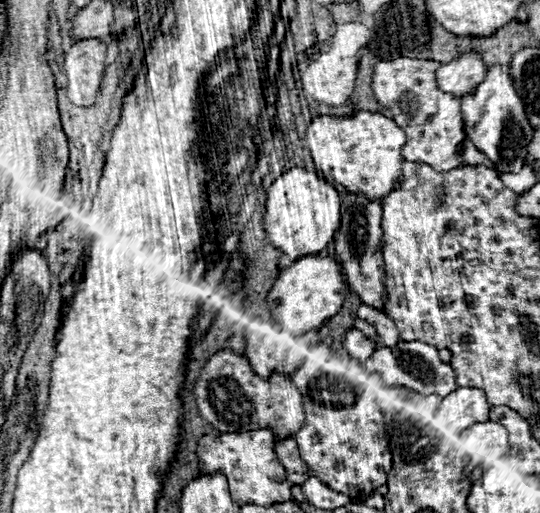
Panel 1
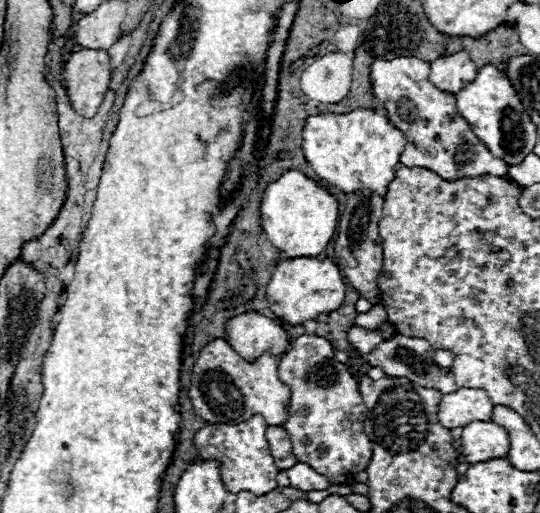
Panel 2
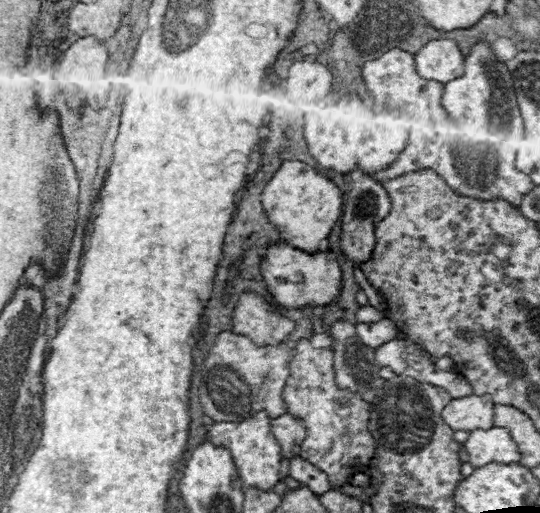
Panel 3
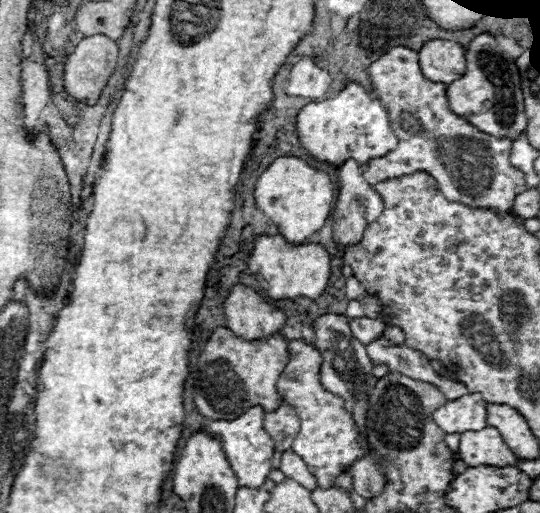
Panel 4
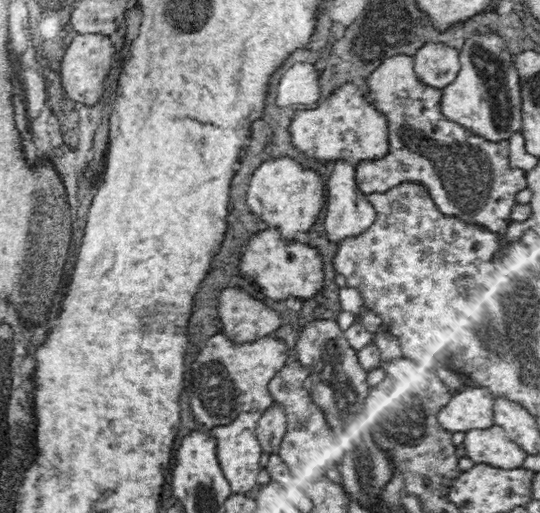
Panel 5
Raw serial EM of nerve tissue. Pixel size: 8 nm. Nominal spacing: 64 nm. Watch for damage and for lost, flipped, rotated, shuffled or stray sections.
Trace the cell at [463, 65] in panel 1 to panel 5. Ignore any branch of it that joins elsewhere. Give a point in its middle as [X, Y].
[436, 64]

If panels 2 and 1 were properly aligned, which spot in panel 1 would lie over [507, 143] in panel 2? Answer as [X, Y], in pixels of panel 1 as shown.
[502, 143]

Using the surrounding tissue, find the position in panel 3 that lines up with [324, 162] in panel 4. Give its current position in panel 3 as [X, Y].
[331, 163]

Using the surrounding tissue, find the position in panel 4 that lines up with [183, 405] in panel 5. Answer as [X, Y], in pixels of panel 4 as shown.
[188, 397]

